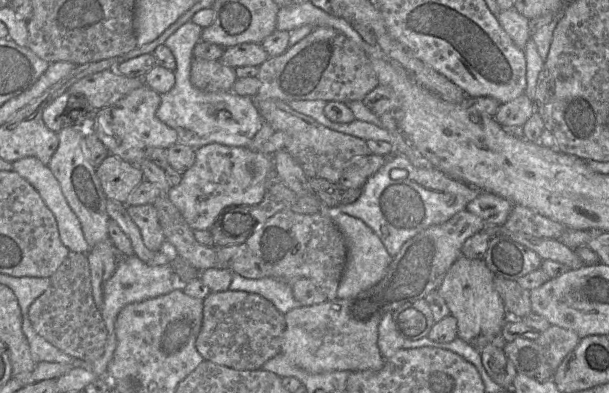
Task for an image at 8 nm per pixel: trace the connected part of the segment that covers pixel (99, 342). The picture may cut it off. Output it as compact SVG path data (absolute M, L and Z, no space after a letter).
M74 252L69 253L68 257L50 278L50 286L48 289L30 306L28 317L34 331L40 337L61 350L63 353L88 364L87 367L75 366L75 368L89 369L99 377L106 376L108 364L113 357L117 345L117 339L115 329L114 334L107 334L101 313L94 302L91 272L87 254Z

